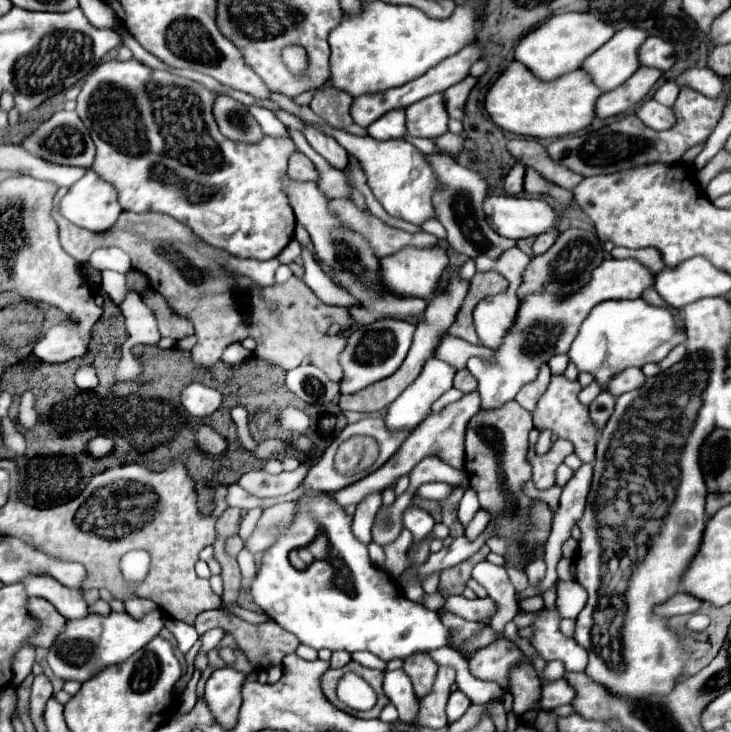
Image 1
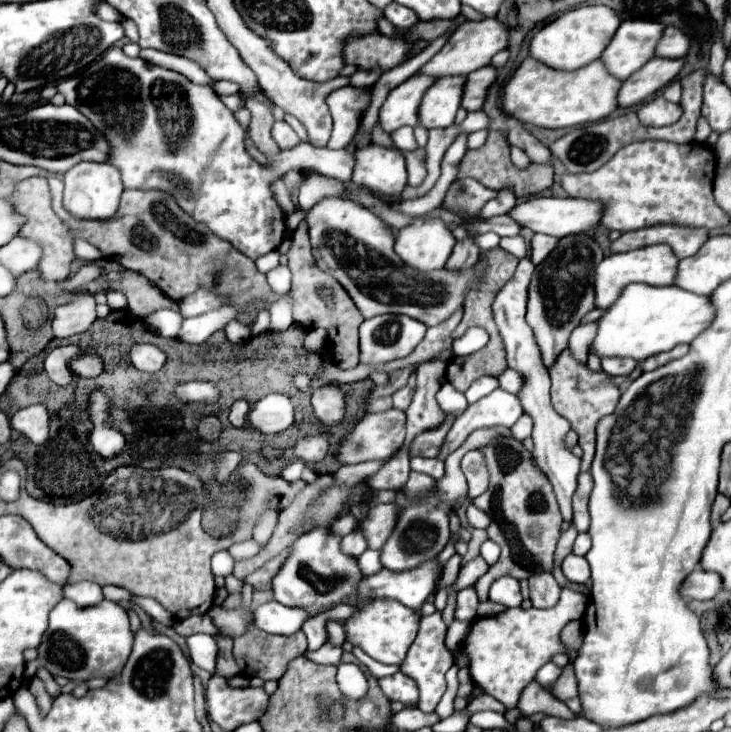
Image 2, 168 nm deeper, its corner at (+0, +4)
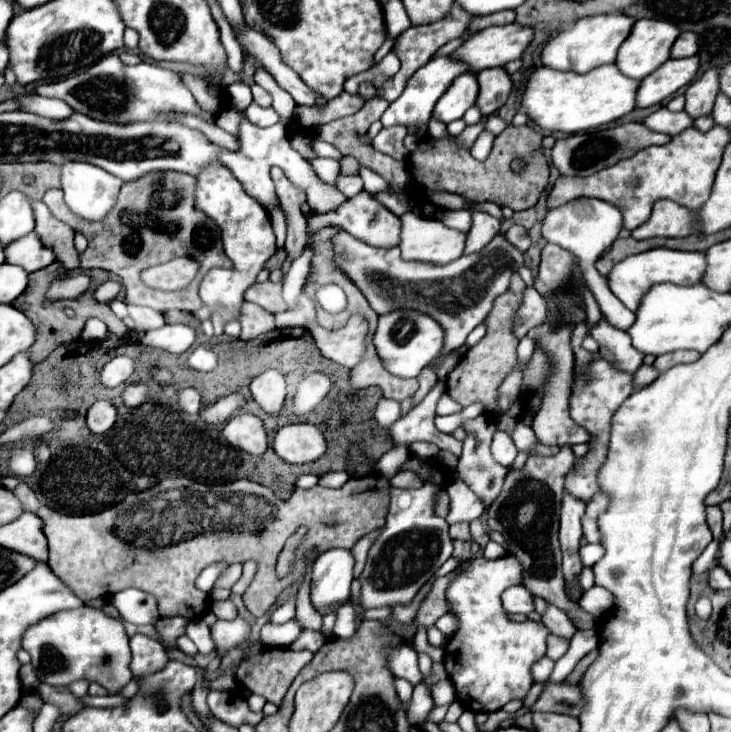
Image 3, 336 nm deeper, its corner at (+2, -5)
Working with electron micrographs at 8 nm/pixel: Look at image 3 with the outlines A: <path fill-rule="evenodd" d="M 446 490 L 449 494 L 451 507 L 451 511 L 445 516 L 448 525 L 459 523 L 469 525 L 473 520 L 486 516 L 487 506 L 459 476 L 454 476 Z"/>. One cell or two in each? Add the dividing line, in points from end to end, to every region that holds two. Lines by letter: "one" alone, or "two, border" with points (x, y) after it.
A: one

